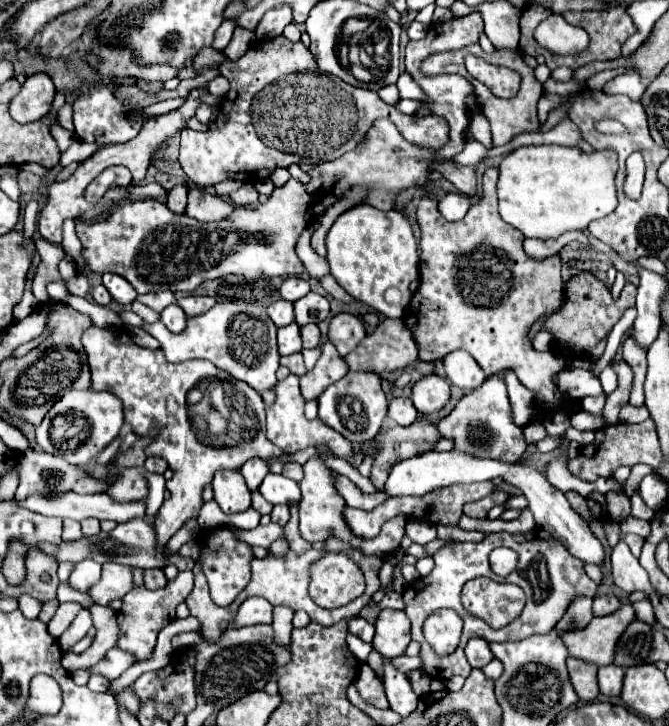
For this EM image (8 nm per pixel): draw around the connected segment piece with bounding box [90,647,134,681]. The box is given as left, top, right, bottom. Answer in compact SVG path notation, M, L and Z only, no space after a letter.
M114 647L114 649L110 649L110 651L106 653L106 657L104 657L102 661L98 661L94 667L90 667L90 671L96 673L96 675L106 677L108 681L114 681L114 679L118 679L132 663L134 663L134 661L132 661L130 653L124 653L124 651L120 651L120 649Z

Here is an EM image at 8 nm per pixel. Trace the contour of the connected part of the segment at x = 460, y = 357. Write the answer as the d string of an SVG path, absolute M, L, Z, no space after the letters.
M464 351L448 353L446 357L442 357L442 365L444 365L446 379L460 389L472 391L484 383L484 371Z

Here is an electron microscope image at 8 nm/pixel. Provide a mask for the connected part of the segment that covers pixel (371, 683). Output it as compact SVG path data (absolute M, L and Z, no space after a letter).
M366 663L360 665L360 671L358 671L358 677L356 677L354 685L356 685L360 697L366 703L370 703L378 709L388 709L388 699L386 699L386 693L384 693L384 685Z

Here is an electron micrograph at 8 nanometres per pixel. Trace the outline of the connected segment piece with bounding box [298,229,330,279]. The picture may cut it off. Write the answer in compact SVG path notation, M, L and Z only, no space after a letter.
M306 229L306 231L302 233L302 237L300 237L298 257L302 259L306 271L308 271L308 275L310 275L312 279L320 279L320 277L324 277L324 275L330 273L328 261L322 259L322 257L318 257L318 255L312 251L312 247L310 247L310 233L308 233L308 229Z

